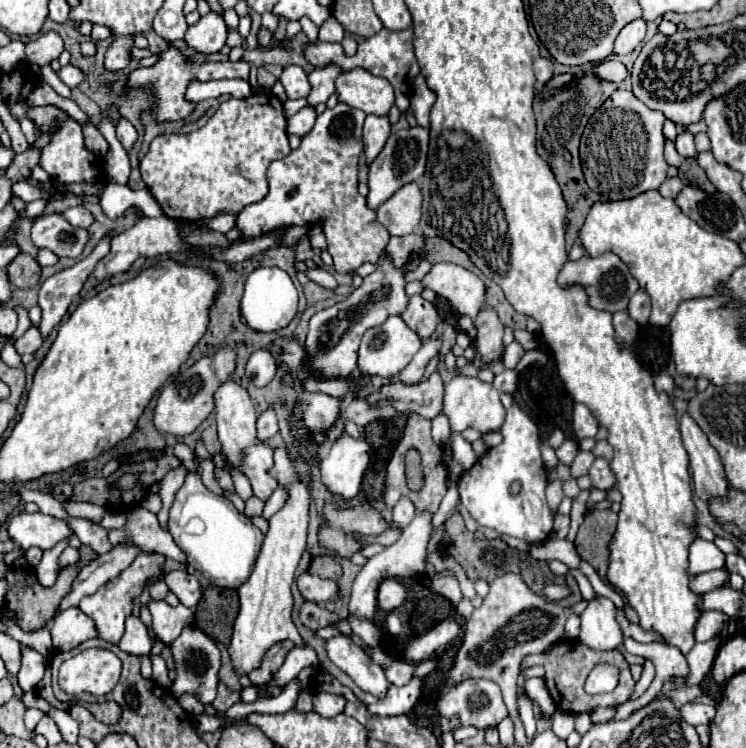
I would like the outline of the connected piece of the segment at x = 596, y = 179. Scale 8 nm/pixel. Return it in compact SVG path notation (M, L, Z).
M615 90L589 118L581 136L581 166L589 188L605 200L657 190L667 178L669 166L663 158L663 122L665 114L647 108L631 90Z

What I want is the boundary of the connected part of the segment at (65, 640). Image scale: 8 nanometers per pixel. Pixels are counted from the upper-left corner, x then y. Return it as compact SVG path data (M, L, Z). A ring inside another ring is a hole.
M69 608L53 618L51 636L55 650L71 650L89 638L97 638L97 628L79 608Z

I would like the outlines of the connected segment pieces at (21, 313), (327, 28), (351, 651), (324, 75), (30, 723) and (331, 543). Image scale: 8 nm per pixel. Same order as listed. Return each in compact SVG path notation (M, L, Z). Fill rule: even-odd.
M15 306L15 310L17 310L17 316L19 316L19 326L17 326L13 338L19 338L31 326L31 320L29 320L29 314L27 314L27 310L23 306Z
M329 14L327 20L319 26L319 36L321 36L321 40L327 40L327 42L341 42L341 38L345 36L345 30L333 18L333 14Z
M339 634L325 642L325 650L329 660L347 676L351 676L361 690L373 694L375 698L385 698L391 686L385 670L371 662L369 656L355 642L351 642L345 634Z
M327 64L327 66L321 66L321 68L315 68L311 74L309 74L309 82L311 82L311 94L307 96L309 100L309 106L317 106L321 102L327 102L327 98L335 92L335 78L339 76L341 68L335 66L335 64Z
M29 708L27 712L25 712L25 728L29 730L29 732L33 732L33 728L37 726L37 722L43 718L45 714L41 712L41 710L37 710L37 708Z
M355 498L355 500L347 502L347 506L351 506L351 508L339 512L327 502L325 504L327 524L319 532L321 542L345 558L349 558L353 552L357 552L361 548L361 544L355 538L349 538L347 532L379 534L387 528L381 514L375 508L371 508L369 504L363 504Z

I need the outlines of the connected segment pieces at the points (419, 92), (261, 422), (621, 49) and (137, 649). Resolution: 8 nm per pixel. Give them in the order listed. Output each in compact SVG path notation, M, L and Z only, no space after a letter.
M419 74L413 82L413 92L411 92L411 108L415 112L419 126L429 126L429 112L431 106L435 104L435 98L437 94L427 86L425 78Z
M269 408L267 412L263 412L257 420L257 440L259 442L265 442L269 440L271 436L275 436L279 432L279 426L277 426L277 418L275 418L275 412Z
M637 18L633 22L629 22L617 36L615 40L615 54L623 56L623 54L631 54L643 40L645 36L645 20Z
M129 616L125 622L125 634L117 644L123 652L143 656L151 652L151 638L147 634L147 628L137 616Z

